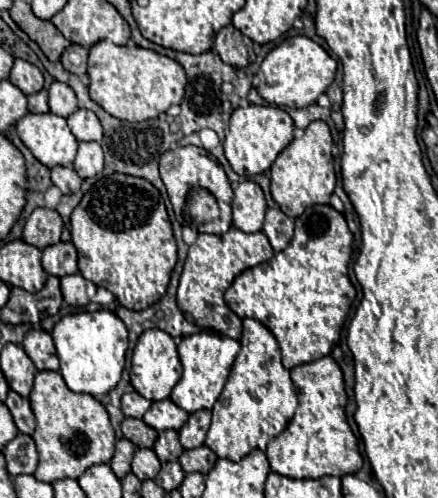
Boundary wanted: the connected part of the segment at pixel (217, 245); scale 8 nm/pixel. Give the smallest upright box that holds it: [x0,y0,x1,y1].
[178,228,274,340]

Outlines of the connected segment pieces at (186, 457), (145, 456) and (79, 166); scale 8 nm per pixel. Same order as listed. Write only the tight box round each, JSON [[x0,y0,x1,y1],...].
[[180,446,218,474],[132,448,160,482],[74,142,104,180]]

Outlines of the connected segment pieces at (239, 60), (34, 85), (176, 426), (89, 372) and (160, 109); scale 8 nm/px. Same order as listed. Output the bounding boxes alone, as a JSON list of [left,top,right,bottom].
[[214,24,252,68],[8,60,44,96],[144,400,188,432],[52,310,128,398],[88,40,186,122]]

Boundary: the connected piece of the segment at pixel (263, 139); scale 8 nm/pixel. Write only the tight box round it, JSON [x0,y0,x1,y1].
[224,104,294,178]

